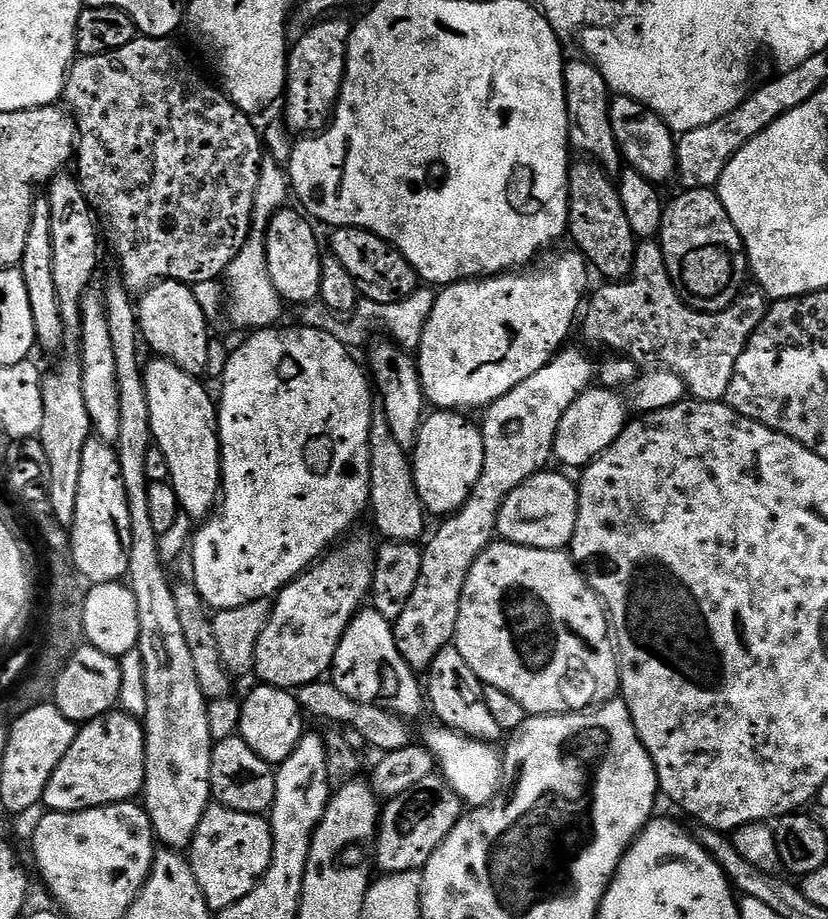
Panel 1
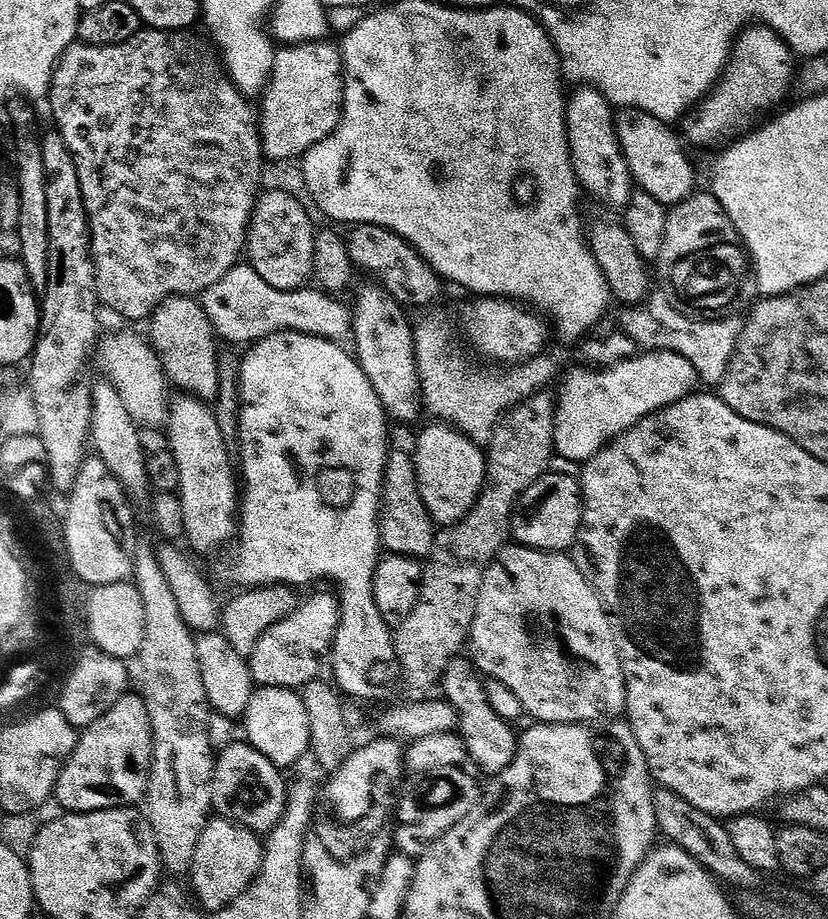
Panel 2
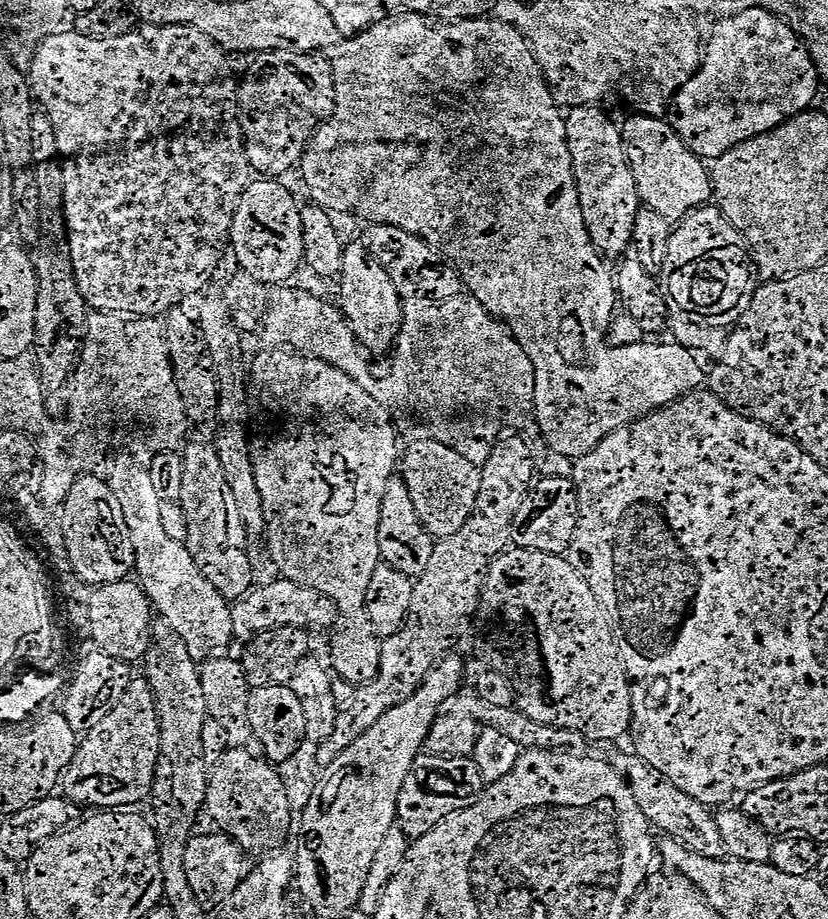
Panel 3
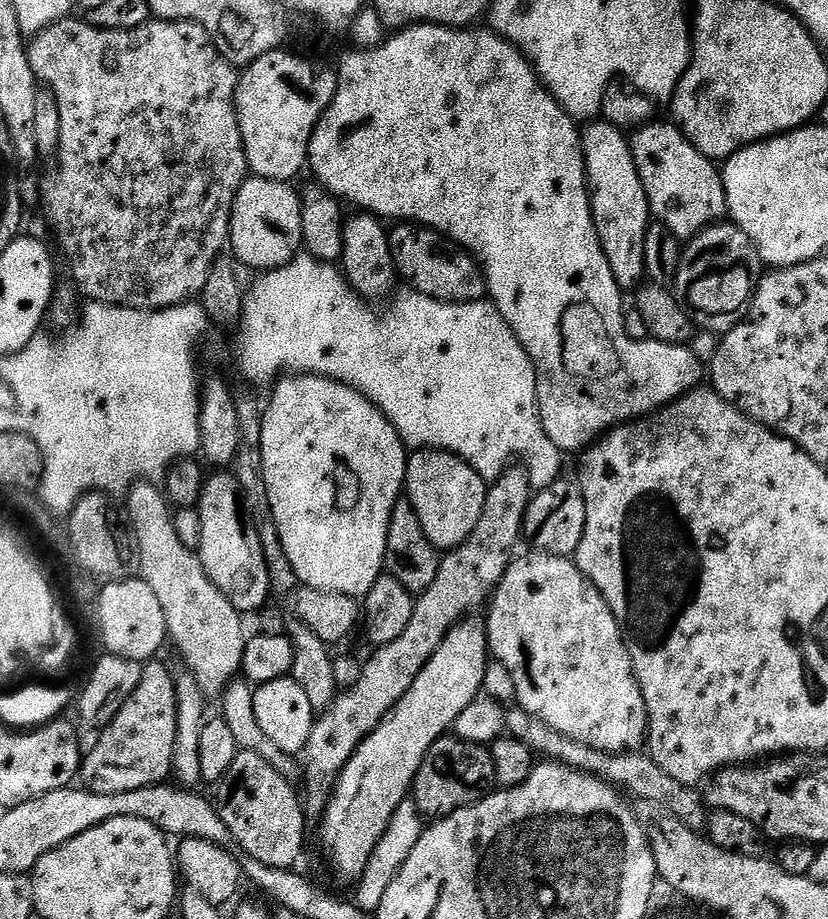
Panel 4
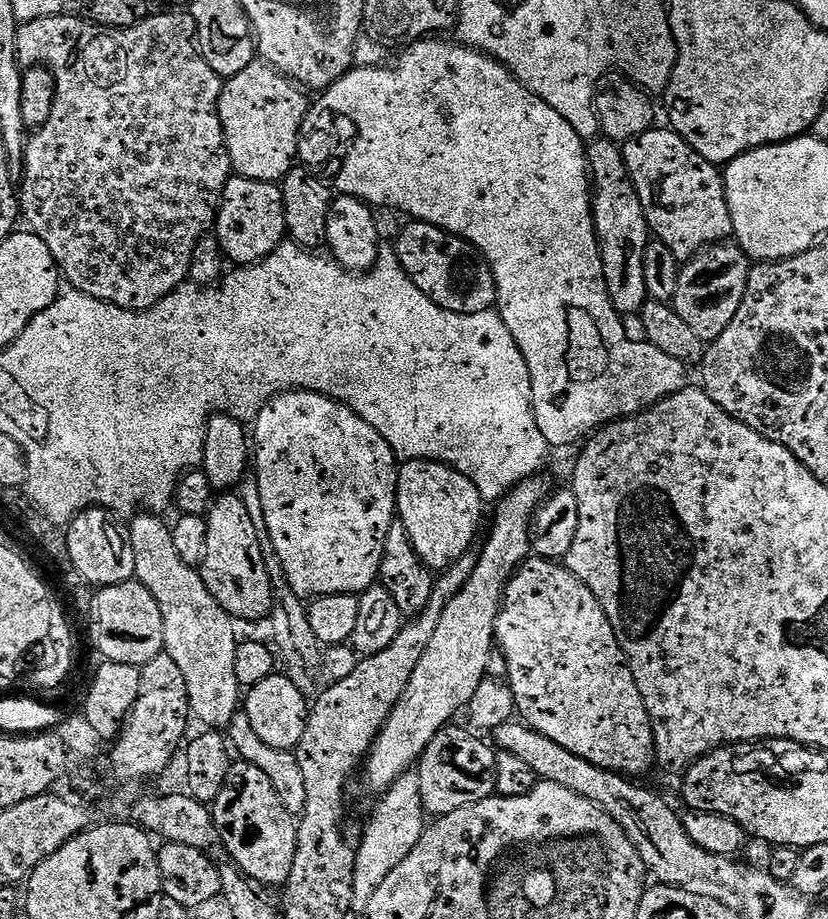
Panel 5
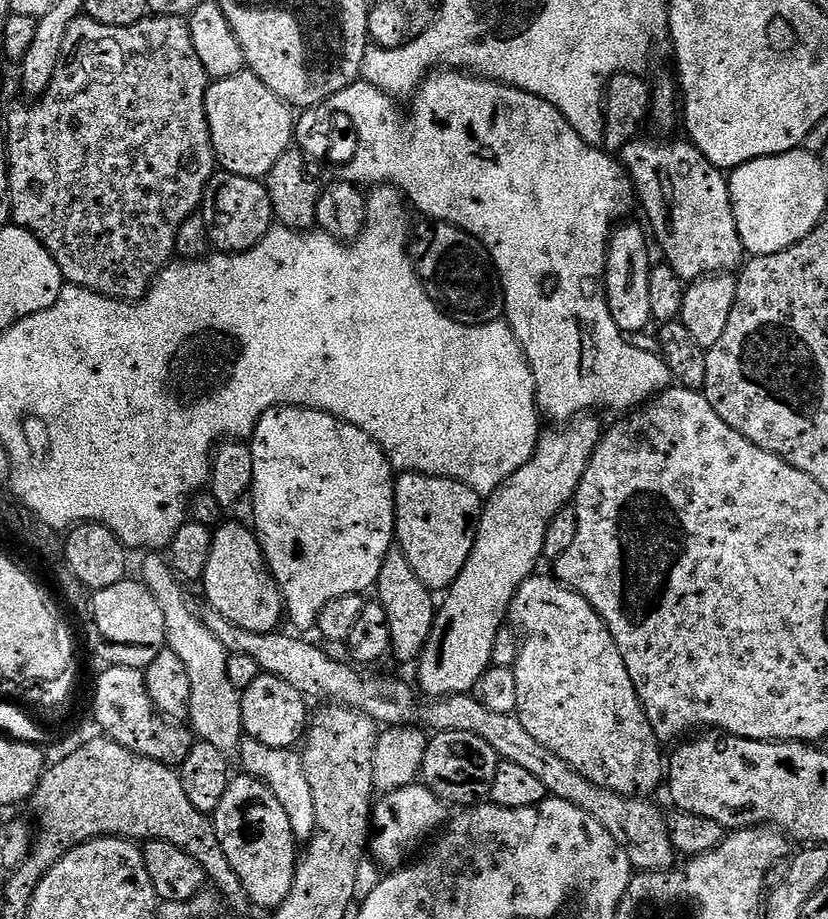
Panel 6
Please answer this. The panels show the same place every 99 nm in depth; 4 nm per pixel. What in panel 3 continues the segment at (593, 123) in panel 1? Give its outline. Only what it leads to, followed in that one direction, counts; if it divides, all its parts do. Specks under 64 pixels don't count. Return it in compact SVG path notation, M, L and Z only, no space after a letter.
M603 103L577 104L571 109L568 116L568 149L572 152L572 165L578 182L578 190L582 194L584 213L588 219L588 226L592 229L593 236L601 245L616 248L627 240L633 239L634 218L636 209L642 197L636 188L636 178L624 155L624 144L620 140L620 124L612 121L612 116L607 112Z

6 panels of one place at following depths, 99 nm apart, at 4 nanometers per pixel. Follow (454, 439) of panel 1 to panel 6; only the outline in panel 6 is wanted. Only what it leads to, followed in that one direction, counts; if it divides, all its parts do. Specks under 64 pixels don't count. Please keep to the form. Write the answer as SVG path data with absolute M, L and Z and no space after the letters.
M401 472L396 481L395 543L406 554L414 574L429 590L447 590L462 574L478 534L482 497L462 482L441 476Z

